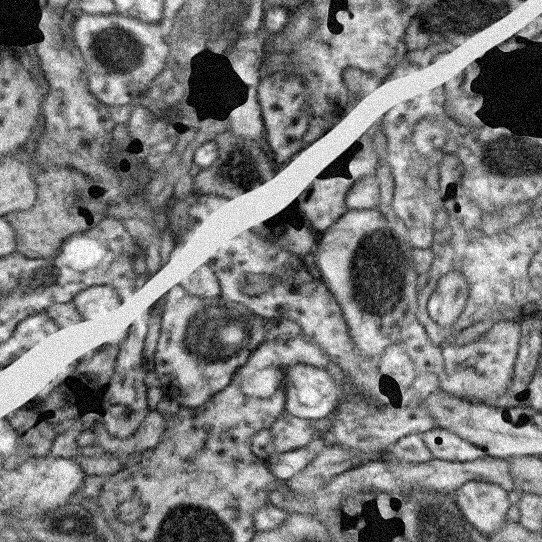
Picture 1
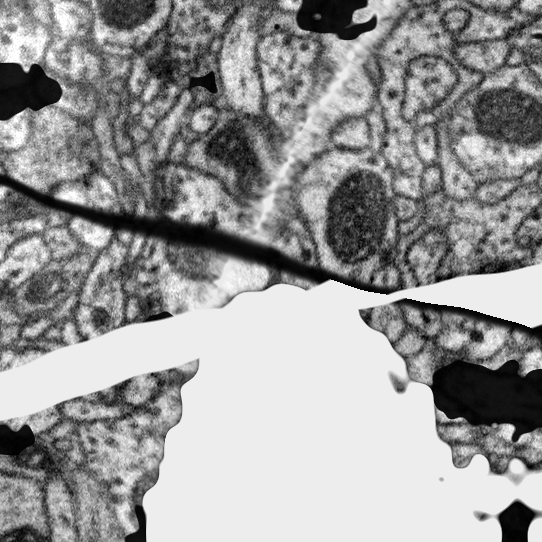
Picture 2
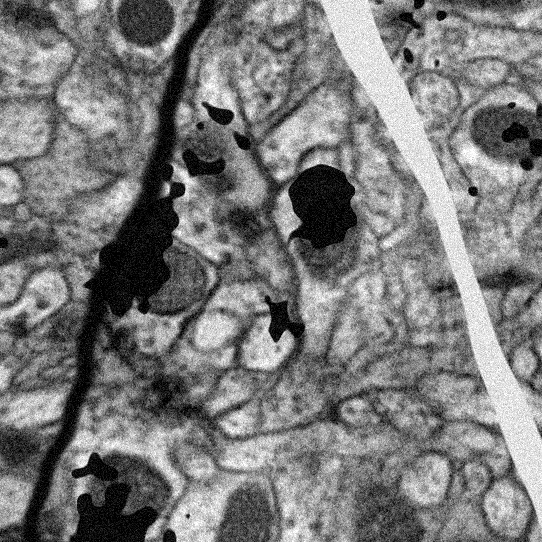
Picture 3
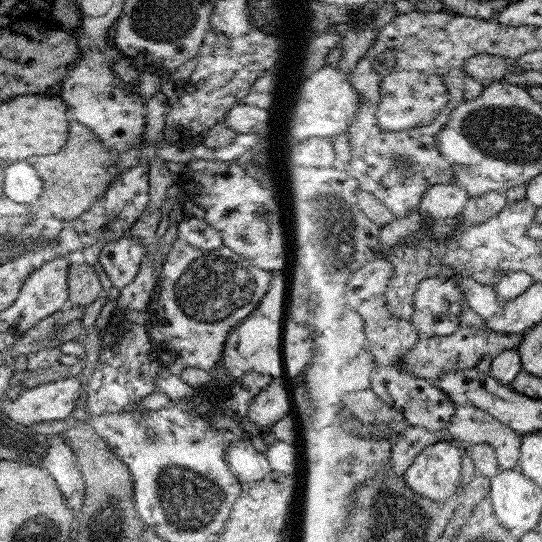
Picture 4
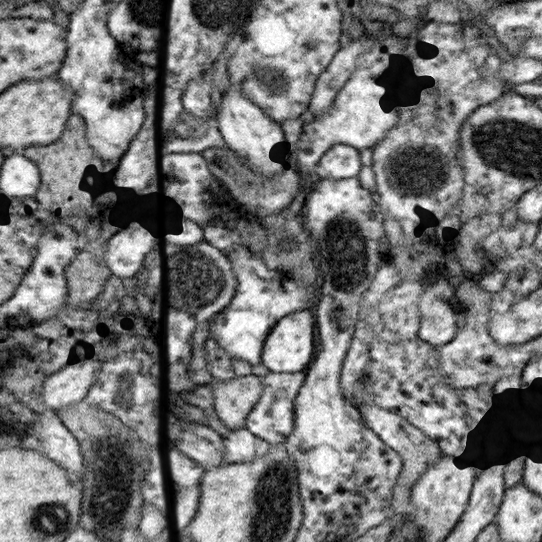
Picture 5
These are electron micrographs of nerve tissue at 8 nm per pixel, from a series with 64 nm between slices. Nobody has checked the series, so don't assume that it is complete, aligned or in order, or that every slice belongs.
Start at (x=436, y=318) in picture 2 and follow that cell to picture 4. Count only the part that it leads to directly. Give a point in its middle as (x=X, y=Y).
(x=424, y=406)

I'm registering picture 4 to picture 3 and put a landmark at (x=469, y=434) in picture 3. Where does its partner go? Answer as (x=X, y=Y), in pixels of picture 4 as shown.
(x=477, y=422)

